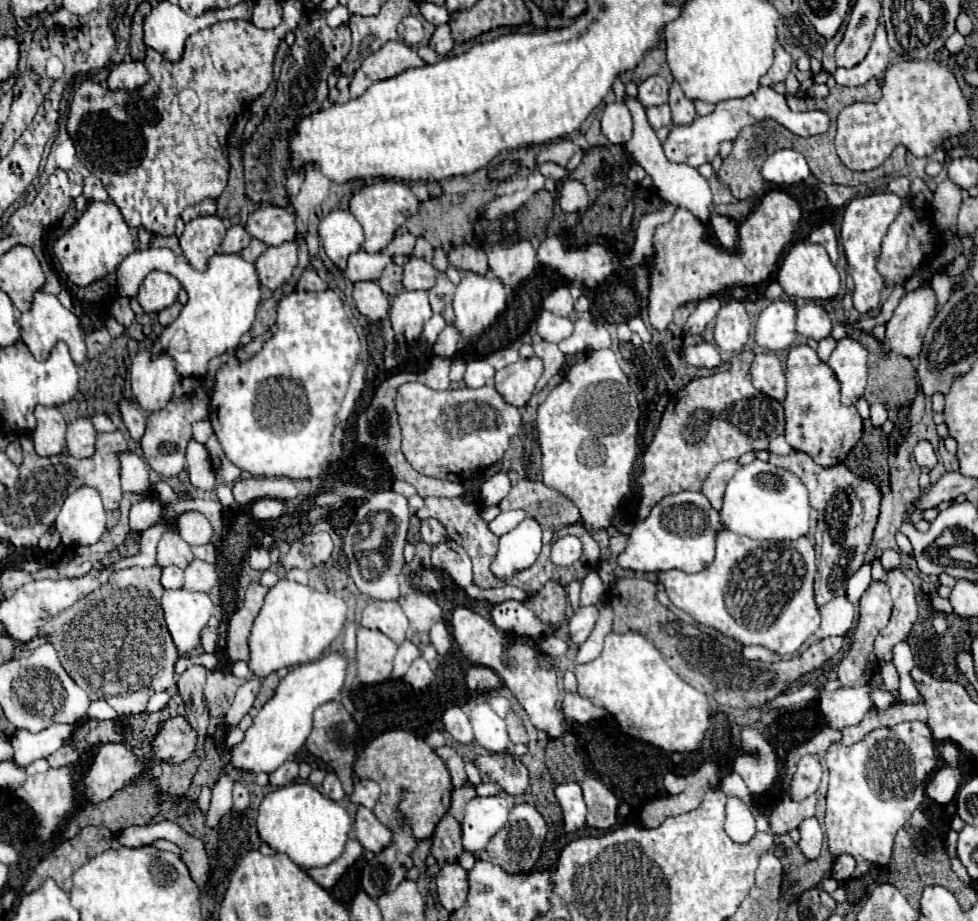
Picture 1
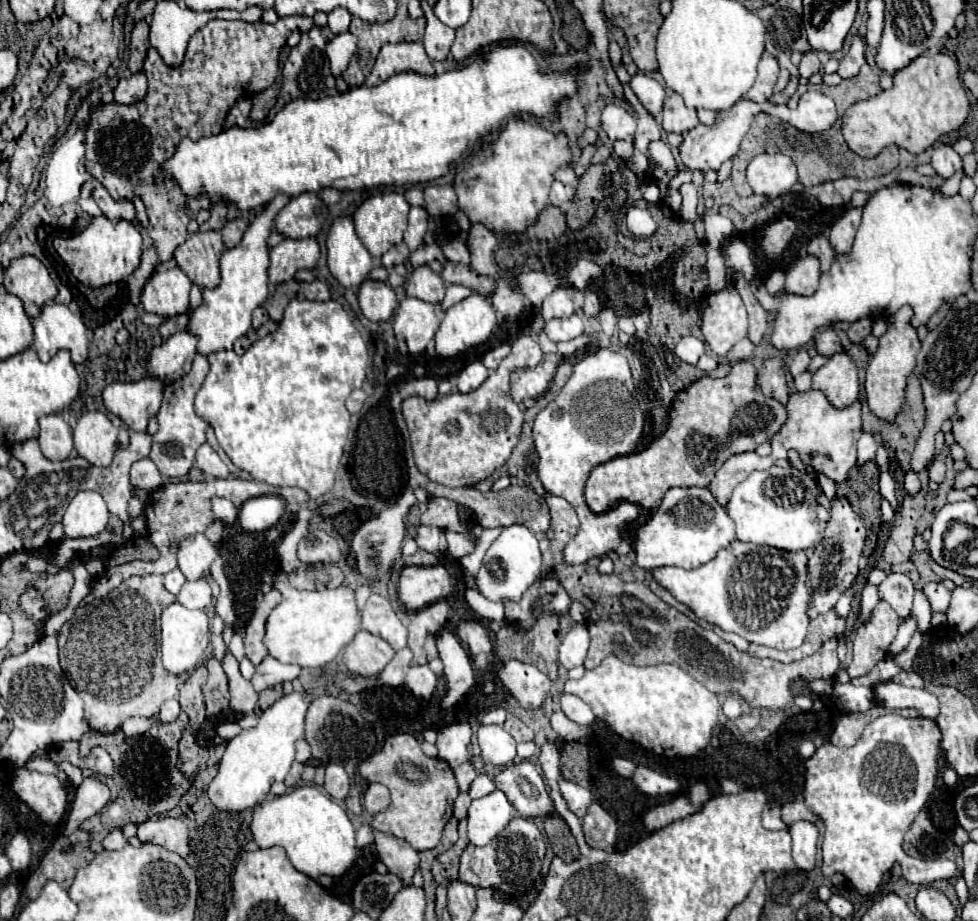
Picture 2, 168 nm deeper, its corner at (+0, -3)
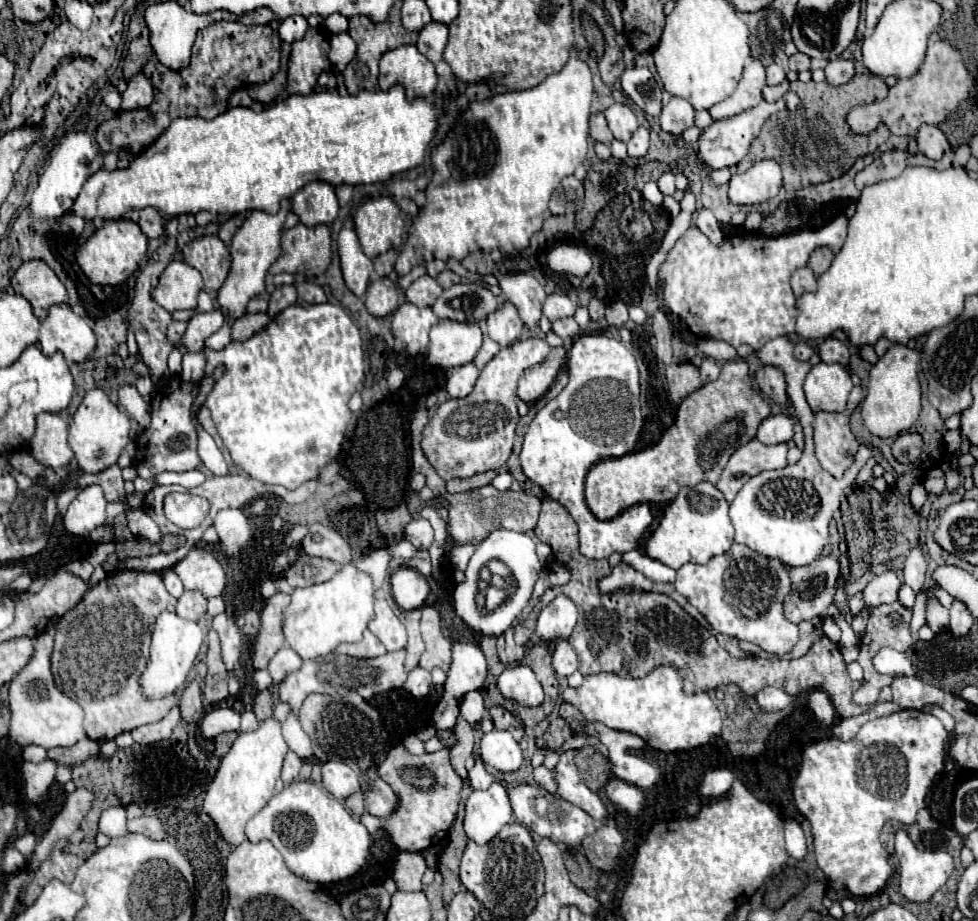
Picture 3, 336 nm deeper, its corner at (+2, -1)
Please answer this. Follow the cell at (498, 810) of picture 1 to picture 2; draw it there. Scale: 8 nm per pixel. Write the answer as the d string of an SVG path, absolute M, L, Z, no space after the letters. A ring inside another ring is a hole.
M501 790L477 798L469 806L467 836L473 846L489 844L513 818L513 806Z

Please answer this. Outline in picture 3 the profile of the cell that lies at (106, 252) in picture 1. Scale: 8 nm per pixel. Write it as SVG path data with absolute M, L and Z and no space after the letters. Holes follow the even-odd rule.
M105 220L101 228L93 232L93 236L81 244L75 252L77 264L81 266L83 274L91 280L91 284L123 284L141 264L147 252L147 236L141 232L141 228L127 220Z

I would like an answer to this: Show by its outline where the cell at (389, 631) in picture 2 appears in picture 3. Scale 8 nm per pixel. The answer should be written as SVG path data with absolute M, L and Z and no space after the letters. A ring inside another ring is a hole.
M385 600L375 602L375 618L371 620L369 630L385 644L389 652L401 650L407 644L407 632L403 622L395 616Z

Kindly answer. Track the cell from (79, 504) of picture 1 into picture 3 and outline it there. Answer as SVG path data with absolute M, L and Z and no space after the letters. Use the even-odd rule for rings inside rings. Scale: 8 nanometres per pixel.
M87 486L79 490L75 500L69 504L67 514L63 516L65 528L75 536L89 536L95 528L105 522L107 500L99 486Z

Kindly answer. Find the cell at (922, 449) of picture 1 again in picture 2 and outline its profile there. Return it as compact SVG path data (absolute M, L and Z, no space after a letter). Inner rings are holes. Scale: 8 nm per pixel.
M935 458L933 460L933 464L929 466L929 478L933 480L933 482L937 482L937 484L941 484L943 480L945 480L945 472L947 472L947 468L945 468L945 464L939 460L939 458Z

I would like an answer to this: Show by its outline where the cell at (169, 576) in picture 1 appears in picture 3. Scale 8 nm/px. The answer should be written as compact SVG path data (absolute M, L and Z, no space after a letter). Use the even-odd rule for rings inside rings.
M169 568L169 570L163 572L163 582L167 586L167 592L171 596L175 596L175 598L179 598L183 594L183 590L185 590L183 584L181 584L181 580L179 580L179 576L175 576L175 570L173 568Z

